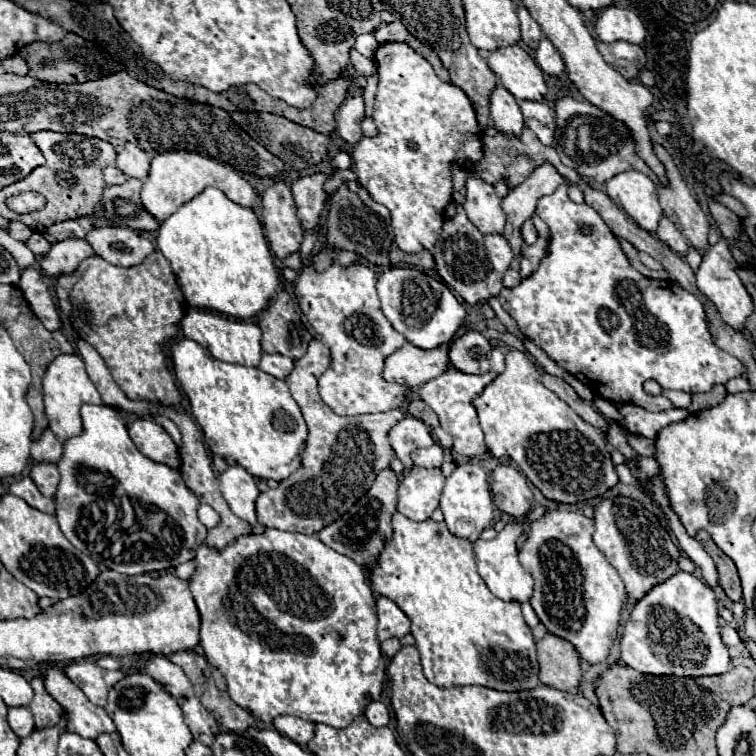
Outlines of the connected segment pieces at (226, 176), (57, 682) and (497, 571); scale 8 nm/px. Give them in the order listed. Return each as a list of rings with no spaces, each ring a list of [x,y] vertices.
[[[164,151],[164,153],[158,153],[150,163],[150,173],[142,187],[142,203],[148,213],[152,213],[158,221],[164,221],[180,205],[194,199],[206,187],[222,189],[234,203],[242,207],[252,207],[258,201],[258,195],[254,193],[252,185],[240,173],[236,173],[230,165],[220,163],[212,157],[200,155],[196,151]]]
[[[50,667],[46,671],[46,687],[48,693],[62,705],[62,709],[70,715],[66,729],[78,733],[88,739],[96,739],[100,733],[114,733],[116,725],[110,715],[94,705],[80,687],[76,687],[60,667]]]
[[[516,517],[512,521],[506,523],[506,527],[492,539],[492,541],[482,541],[478,539],[474,543],[474,553],[476,553],[476,565],[478,565],[478,573],[484,579],[484,583],[488,585],[488,589],[502,601],[518,601],[524,603],[532,597],[532,585],[534,579],[532,575],[520,565],[518,561],[518,551],[516,551],[516,539],[520,537],[520,533],[526,527],[526,517]]]

